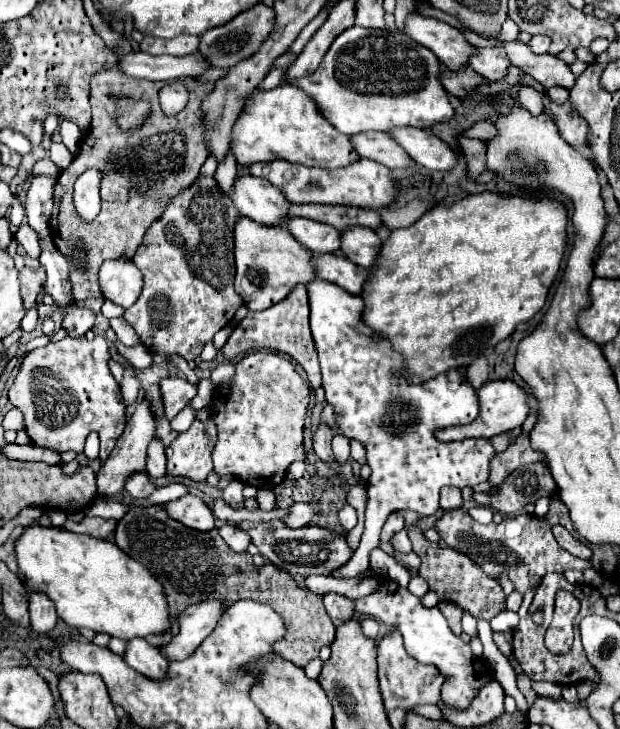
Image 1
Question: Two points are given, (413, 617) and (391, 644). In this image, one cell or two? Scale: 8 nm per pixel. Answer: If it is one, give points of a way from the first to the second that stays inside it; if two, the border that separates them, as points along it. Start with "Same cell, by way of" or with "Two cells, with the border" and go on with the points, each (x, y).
Two cells, with the border (390, 630), (395, 629), (398, 630), (398, 633), (401, 633), (403, 646), (409, 656), (423, 664), (435, 665), (440, 671)

